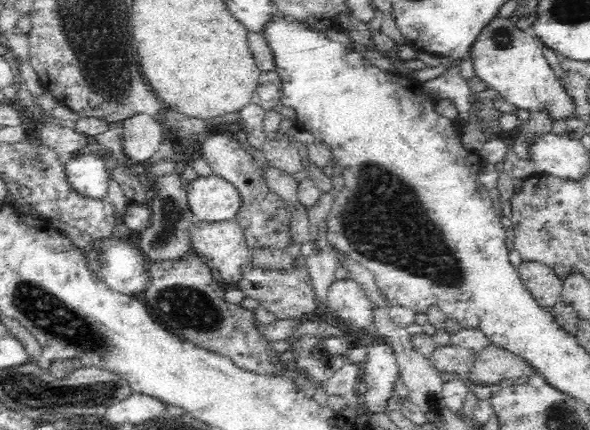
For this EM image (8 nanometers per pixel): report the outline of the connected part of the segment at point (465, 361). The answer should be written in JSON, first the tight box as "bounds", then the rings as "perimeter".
{"bounds":[428,344,477,374],"perimeter":[[[447,344],[433,351],[428,358],[440,373],[468,374],[473,371],[477,353],[463,347]]]}

